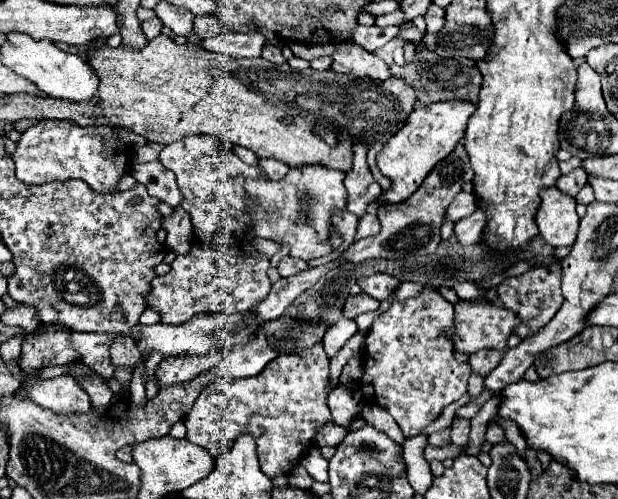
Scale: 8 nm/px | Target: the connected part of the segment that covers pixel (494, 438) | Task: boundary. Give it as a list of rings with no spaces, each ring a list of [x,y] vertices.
[[[489,425],[487,427],[487,441],[491,445],[497,445],[497,443],[505,443],[505,433],[499,425]]]

